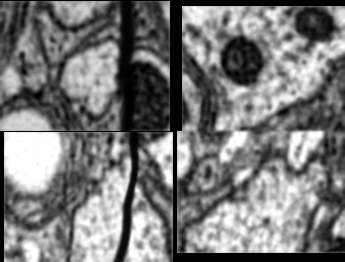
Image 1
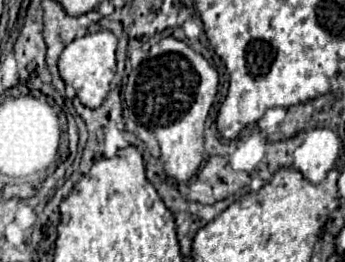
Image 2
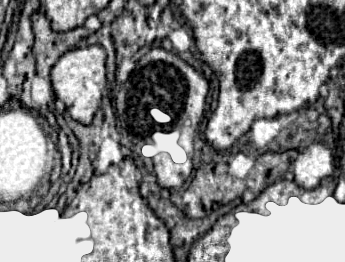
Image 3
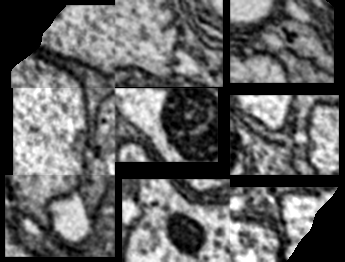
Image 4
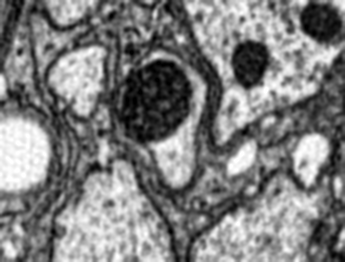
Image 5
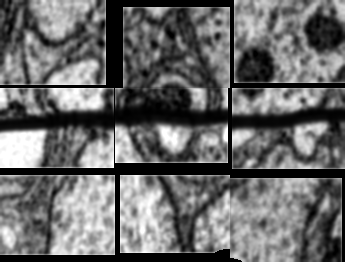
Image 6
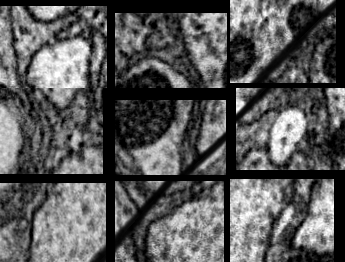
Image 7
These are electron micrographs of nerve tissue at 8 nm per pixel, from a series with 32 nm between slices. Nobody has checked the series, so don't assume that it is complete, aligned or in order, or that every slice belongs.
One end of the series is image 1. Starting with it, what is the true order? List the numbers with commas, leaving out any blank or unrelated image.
1, 7, 6, 5, 2, 4, 3

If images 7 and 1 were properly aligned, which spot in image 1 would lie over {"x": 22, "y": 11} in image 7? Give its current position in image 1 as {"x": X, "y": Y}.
{"x": 49, "y": 20}

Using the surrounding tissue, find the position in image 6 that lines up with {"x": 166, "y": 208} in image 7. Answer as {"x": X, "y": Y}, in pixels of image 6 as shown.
{"x": 208, "y": 196}

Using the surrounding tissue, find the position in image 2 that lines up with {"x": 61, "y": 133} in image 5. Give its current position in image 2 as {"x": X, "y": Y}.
{"x": 69, "y": 119}

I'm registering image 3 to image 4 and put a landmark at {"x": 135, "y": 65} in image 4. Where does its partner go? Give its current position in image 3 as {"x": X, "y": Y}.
{"x": 138, "y": 193}

